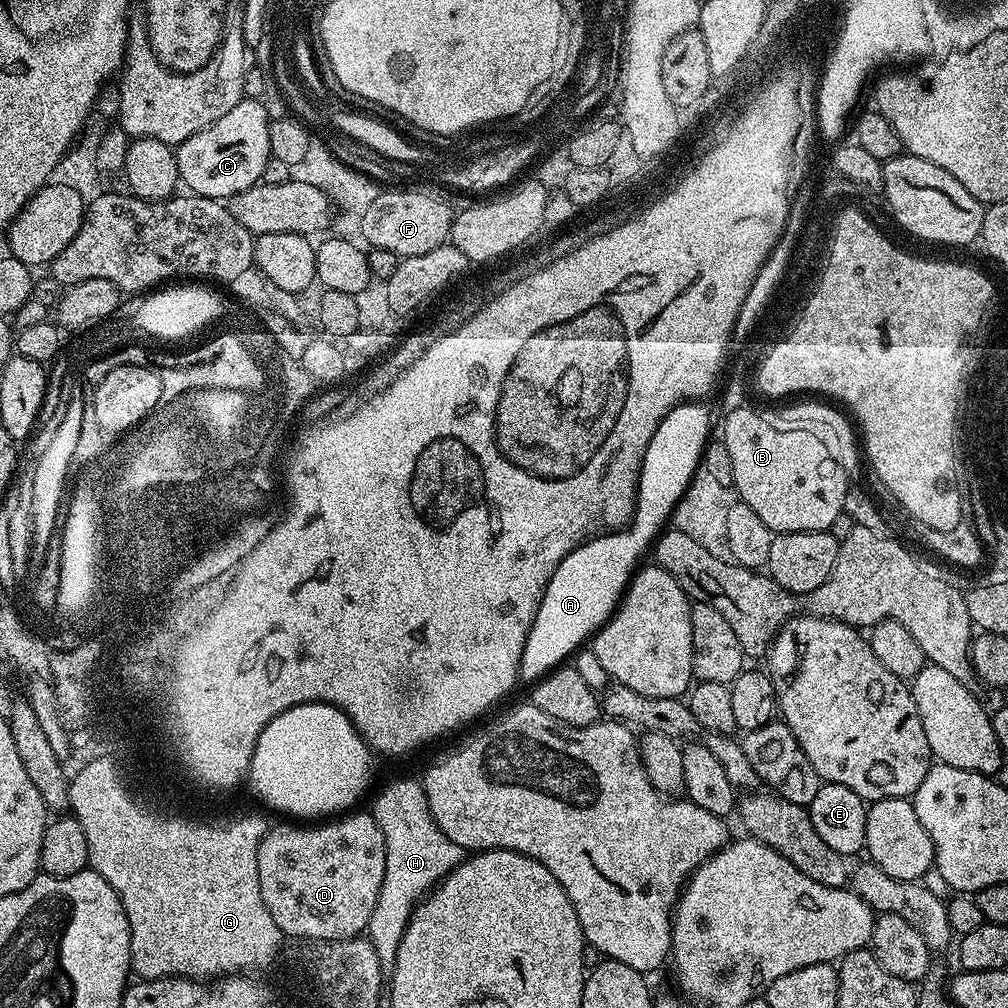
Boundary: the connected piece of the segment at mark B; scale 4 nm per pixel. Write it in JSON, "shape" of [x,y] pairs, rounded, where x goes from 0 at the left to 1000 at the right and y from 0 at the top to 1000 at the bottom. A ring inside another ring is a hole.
{"shape":[[[744,403],[734,404],[717,414],[718,430],[716,436],[724,450],[728,465],[726,484],[733,495],[768,530],[775,528],[815,528],[824,525],[825,519],[836,509],[836,495],[843,483],[843,475],[831,457],[823,452],[819,442],[805,431],[794,427],[780,427],[765,417],[757,417]]]}

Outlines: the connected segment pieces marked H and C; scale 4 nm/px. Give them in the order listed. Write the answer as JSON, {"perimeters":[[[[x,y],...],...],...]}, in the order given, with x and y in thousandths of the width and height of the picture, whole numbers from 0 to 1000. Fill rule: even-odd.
{"perimeters":[[[[416,773],[387,775],[374,788],[367,805],[383,835],[383,867],[379,871],[379,883],[375,883],[375,899],[367,907],[363,929],[375,946],[378,961],[385,962],[393,953],[393,943],[401,921],[409,912],[409,902],[462,852],[462,845],[446,835],[435,815],[431,815]]],[[[257,98],[238,99],[236,105],[232,105],[232,109],[228,109],[228,113],[220,113],[220,117],[216,117],[216,121],[212,121],[204,129],[185,137],[185,141],[174,144],[179,183],[187,186],[184,188],[188,191],[222,200],[235,194],[240,188],[259,182],[268,154],[267,122],[262,104]]]]}

